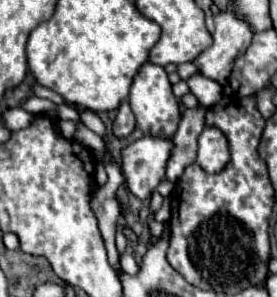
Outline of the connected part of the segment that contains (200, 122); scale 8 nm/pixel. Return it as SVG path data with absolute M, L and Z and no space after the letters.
M204 108L196 110L186 110L176 134L172 136L174 150L166 166L166 180L176 182L182 176L182 170L190 164L196 162L196 152L198 152L198 134L204 130Z

